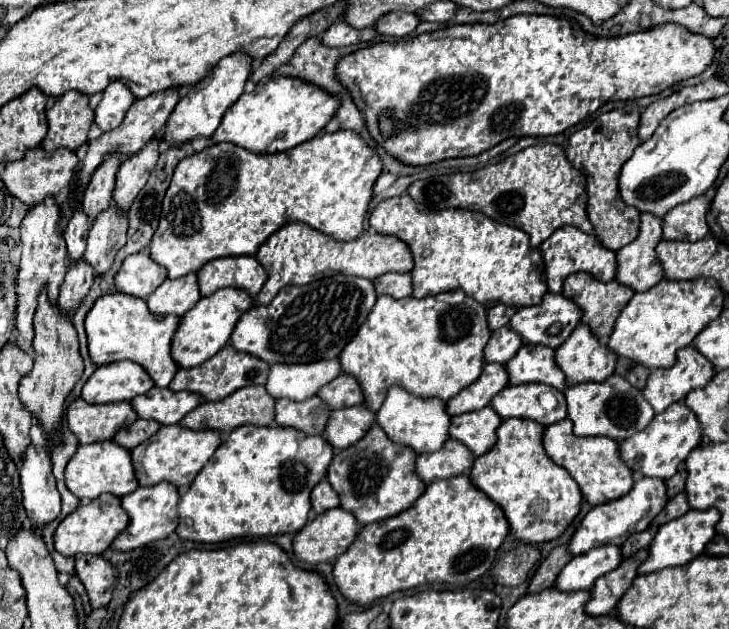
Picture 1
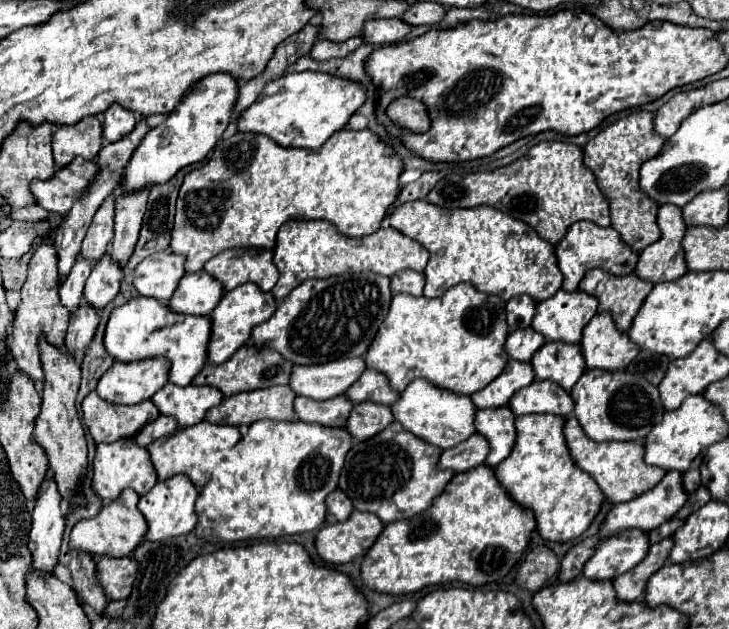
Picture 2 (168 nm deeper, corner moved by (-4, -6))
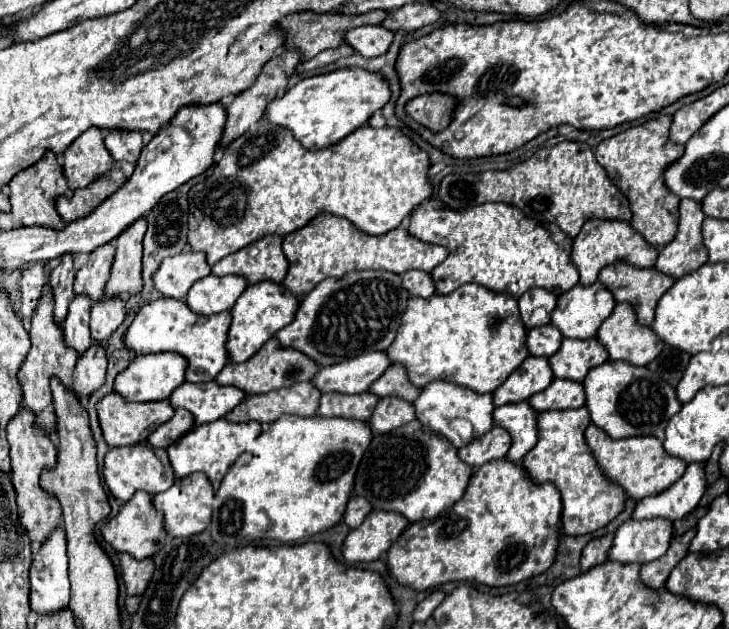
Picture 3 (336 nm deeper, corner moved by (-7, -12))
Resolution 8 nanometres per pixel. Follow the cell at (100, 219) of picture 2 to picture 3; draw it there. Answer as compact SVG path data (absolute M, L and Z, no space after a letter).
M104 244L104 248L96 248L96 252L90 252L88 264L76 274L74 294L82 294L92 302L98 302L104 296L104 286L108 282L112 262L114 248L110 244Z

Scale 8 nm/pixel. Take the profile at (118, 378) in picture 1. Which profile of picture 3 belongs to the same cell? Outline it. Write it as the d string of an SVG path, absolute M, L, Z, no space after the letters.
M164 352L160 356L138 354L136 360L116 378L116 392L132 402L150 402L150 400L170 398L170 394L184 382L186 366L188 362L184 360L184 356L178 356L176 352Z

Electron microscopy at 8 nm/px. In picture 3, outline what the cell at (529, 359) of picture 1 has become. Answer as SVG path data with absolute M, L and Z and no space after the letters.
M564 338L562 348L554 356L550 356L550 366L556 378L582 382L590 368L600 366L606 360L608 352L598 338L586 338L586 340Z

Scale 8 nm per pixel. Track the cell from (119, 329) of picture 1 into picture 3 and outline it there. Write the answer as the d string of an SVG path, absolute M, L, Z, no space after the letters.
M160 298L152 304L146 304L136 314L134 322L126 332L126 346L138 354L178 352L190 362L186 370L186 382L210 382L220 374L220 370L230 360L226 352L230 322L232 322L232 314L228 310L212 316L202 316L192 312L184 300Z

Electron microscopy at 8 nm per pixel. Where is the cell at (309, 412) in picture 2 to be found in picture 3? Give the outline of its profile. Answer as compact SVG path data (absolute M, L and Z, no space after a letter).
M328 392L322 396L320 402L320 416L342 416L342 418L356 418L356 420L370 420L372 410L378 404L378 396L372 392L362 394L340 394Z

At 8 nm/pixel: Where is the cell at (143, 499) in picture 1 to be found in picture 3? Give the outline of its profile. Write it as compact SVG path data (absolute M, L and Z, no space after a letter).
M190 474L190 476L184 476L180 480L176 480L174 486L168 488L166 492L154 496L154 506L164 512L164 522L166 522L166 528L168 528L168 534L170 536L192 536L192 534L202 532L210 524L210 518L212 518L212 502L214 502L214 488L212 488L212 482L208 480L206 474Z

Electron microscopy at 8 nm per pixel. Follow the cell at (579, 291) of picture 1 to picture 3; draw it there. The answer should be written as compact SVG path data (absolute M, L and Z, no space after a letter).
M628 262L606 266L598 280L610 288L616 302L630 302L636 308L640 324L654 322L654 310L662 294L674 284L672 276L656 268L636 268Z

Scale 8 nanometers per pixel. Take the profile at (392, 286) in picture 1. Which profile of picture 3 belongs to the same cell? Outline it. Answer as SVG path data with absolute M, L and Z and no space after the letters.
M408 270L402 274L402 280L404 280L404 288L408 288L408 292L412 296L430 298L436 290L432 276L424 270Z

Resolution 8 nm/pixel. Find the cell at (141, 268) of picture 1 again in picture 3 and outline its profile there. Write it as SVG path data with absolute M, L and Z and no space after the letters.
M182 252L162 262L154 276L156 290L162 296L184 300L192 284L210 274L204 252Z

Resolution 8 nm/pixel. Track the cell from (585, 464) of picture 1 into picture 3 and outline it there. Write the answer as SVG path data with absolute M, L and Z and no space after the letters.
M590 424L586 430L586 440L588 446L592 448L598 464L602 466L604 474L620 484L630 498L634 500L642 500L646 496L656 496L660 492L664 492L666 488L670 488L686 470L686 462L684 460L676 460L676 456L670 456L664 446L662 440L656 436L632 436L632 438L620 438L614 440L610 436L606 436L598 426Z

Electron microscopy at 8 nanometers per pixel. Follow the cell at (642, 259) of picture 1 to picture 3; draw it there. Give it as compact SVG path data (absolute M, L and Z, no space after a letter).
M684 198L680 202L678 234L658 252L656 268L672 278L682 278L708 262L708 250L702 242L702 202Z

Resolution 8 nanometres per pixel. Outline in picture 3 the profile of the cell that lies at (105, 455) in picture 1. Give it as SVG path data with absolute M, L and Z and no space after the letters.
M138 442L134 446L122 446L122 448L110 448L104 460L104 482L110 488L110 492L120 500L126 502L134 496L136 490L146 490L150 494L160 494L168 490L176 476L170 466L166 450L152 448L148 442Z

